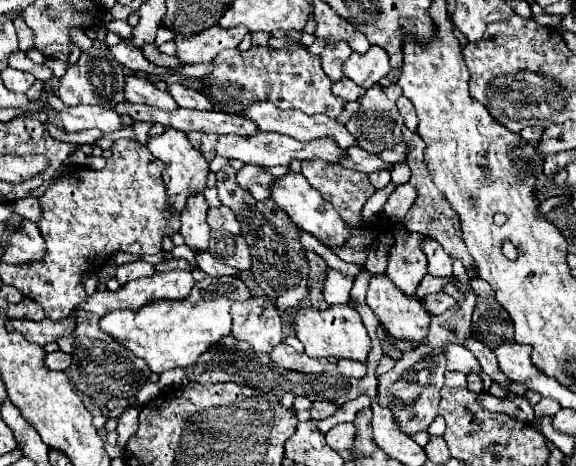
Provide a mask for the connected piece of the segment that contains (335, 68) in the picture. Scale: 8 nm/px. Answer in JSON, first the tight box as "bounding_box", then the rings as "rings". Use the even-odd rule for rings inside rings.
{"bounding_box":[321,43,351,83],"rings":[[[329,43],[325,45],[323,53],[321,53],[321,65],[323,65],[323,71],[329,75],[329,79],[333,83],[337,83],[343,73],[341,73],[341,67],[345,63],[345,59],[351,55],[351,47],[347,47],[347,43]]]}

